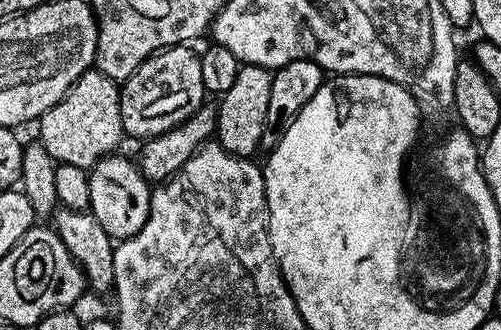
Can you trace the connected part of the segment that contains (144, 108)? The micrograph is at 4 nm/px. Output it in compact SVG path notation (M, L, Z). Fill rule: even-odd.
M188 46L163 49L149 60L144 60L142 66L138 66L138 70L134 70L134 74L130 74L130 78L123 81L120 88L120 113L125 137L137 136L137 141L143 142L151 137L166 134L186 122L186 118L194 115L205 103L206 93L202 86L200 58L190 49Z

